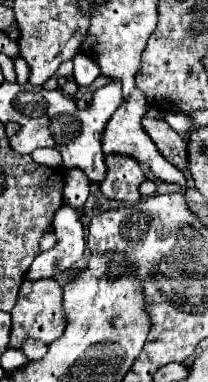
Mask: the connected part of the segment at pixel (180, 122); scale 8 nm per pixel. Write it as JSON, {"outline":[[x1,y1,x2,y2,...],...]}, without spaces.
{"outline":[[168,112,164,116,164,120,182,136,182,134,188,134,192,130,192,120,186,118,184,114,176,114,176,112]]}

